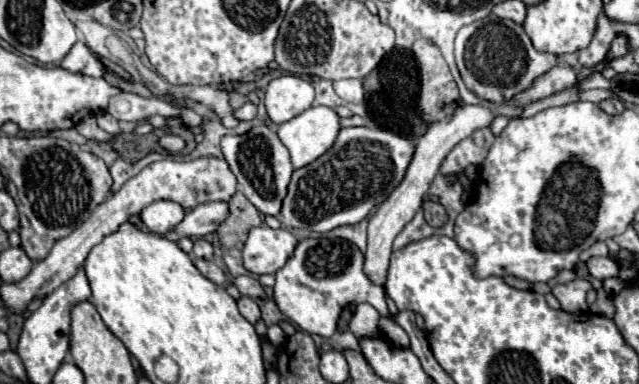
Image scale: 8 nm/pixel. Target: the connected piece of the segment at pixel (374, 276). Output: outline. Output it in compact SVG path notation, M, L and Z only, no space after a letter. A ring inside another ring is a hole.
M461 104L451 116L447 116L447 118L443 118L439 122L433 122L427 128L427 132L417 140L415 160L411 162L411 168L407 168L407 176L403 178L403 184L399 184L399 188L395 188L395 192L391 192L391 196L377 208L377 212L369 220L369 238L367 238L363 272L373 284L383 286L387 282L391 244L393 244L395 236L405 228L407 222L413 220L415 212L421 208L421 202L423 202L425 194L429 192L431 182L433 182L435 174L439 172L439 166L445 160L445 156L453 150L453 146L457 146L461 140L471 136L475 130L489 126L491 120L493 120L493 114L487 108Z

